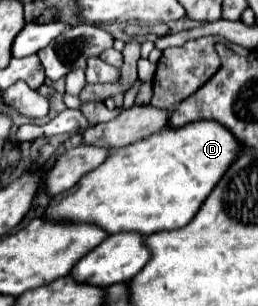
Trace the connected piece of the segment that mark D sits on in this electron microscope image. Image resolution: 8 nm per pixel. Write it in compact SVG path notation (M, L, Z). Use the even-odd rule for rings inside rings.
M198 121L198 125L182 125L182 129L164 129L128 147L114 149L110 159L86 173L72 189L54 197L46 209L46 217L54 221L94 223L112 233L136 231L150 235L184 227L202 207L222 173L242 155L238 141L214 125L214 121Z

